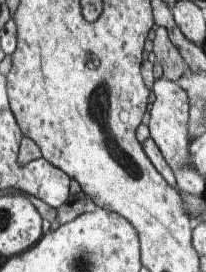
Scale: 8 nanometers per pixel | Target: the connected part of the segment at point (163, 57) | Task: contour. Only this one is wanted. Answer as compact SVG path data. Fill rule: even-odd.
M158 26L156 29L153 52L156 55L155 61L162 65L164 78L177 82L179 77L186 72L184 59L176 45L170 41L165 27Z

